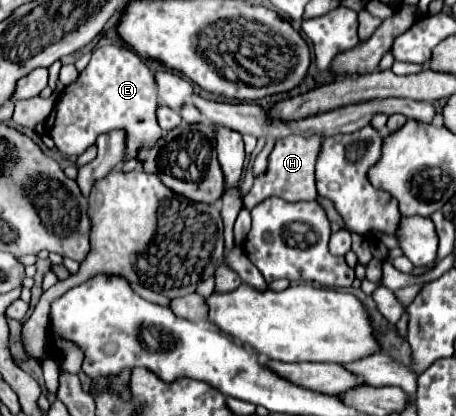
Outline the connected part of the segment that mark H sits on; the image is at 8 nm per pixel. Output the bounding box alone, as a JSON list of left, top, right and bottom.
[244,135,322,209]

